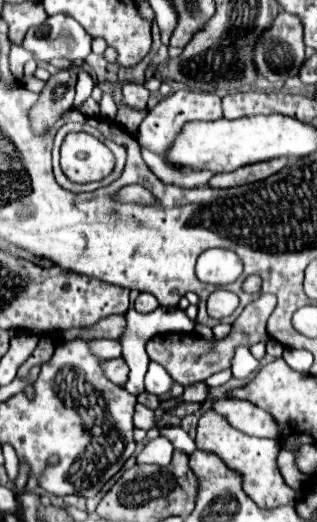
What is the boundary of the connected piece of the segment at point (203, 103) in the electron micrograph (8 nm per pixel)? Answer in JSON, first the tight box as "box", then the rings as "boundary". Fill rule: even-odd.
{"box":[138,90,222,156],"boundary":[[[178,90],[170,96],[166,96],[162,102],[158,102],[148,116],[142,120],[140,124],[140,134],[138,140],[142,146],[146,146],[148,150],[164,156],[166,148],[174,142],[174,138],[178,136],[178,132],[182,130],[182,126],[190,120],[218,120],[222,118],[222,102],[216,94],[208,94],[208,92],[190,92],[190,90]]]}

